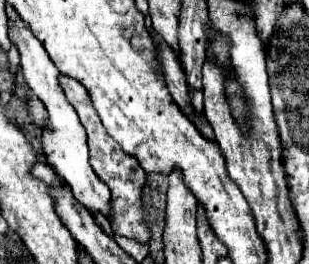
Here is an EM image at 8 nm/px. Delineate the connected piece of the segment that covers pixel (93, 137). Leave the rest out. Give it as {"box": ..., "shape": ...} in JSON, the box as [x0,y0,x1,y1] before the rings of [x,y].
{"box":[59,73,151,243],"shape":[[[59,73],[59,85],[61,85],[67,101],[77,111],[81,125],[85,127],[87,143],[89,143],[89,163],[91,163],[93,171],[97,173],[97,177],[111,189],[111,207],[113,207],[111,229],[113,229],[113,233],[121,235],[121,237],[137,239],[139,243],[147,243],[151,237],[151,231],[143,223],[143,207],[141,207],[141,195],[143,195],[143,187],[147,183],[147,173],[139,167],[139,163],[131,155],[125,155],[121,151],[121,147],[107,135],[85,87],[77,79],[63,75],[63,73]]]}

